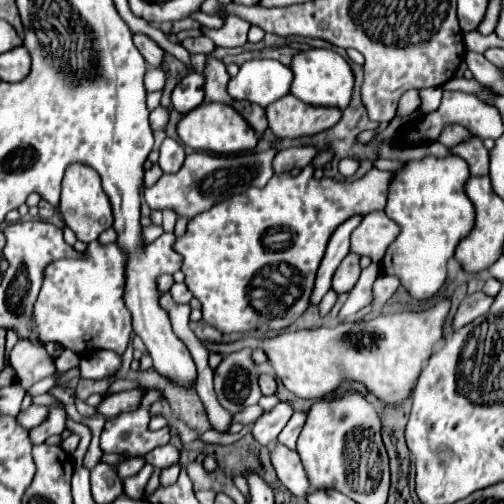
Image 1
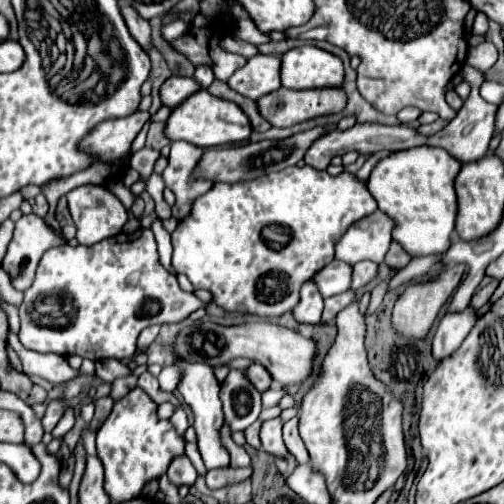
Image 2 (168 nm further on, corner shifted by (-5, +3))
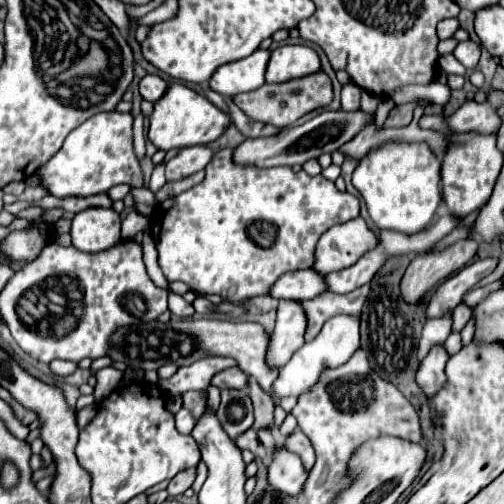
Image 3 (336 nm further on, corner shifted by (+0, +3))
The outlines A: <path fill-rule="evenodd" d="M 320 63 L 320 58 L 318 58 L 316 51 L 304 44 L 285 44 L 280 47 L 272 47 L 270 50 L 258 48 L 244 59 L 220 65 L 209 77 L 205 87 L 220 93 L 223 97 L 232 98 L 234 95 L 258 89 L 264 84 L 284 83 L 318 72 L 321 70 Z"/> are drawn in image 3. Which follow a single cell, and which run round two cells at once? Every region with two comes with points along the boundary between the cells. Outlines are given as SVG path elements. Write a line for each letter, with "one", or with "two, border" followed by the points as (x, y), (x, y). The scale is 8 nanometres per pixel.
A: two, border (271, 49), (264, 70), (265, 83)

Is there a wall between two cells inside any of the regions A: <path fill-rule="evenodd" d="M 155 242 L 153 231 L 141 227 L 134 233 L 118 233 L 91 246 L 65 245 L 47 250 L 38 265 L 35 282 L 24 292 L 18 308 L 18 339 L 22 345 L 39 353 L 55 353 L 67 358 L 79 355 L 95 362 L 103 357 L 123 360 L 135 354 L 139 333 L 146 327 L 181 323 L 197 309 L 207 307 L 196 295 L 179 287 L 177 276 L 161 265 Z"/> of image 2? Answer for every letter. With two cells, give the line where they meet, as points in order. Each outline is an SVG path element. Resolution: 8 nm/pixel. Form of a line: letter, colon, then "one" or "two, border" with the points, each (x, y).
A: one

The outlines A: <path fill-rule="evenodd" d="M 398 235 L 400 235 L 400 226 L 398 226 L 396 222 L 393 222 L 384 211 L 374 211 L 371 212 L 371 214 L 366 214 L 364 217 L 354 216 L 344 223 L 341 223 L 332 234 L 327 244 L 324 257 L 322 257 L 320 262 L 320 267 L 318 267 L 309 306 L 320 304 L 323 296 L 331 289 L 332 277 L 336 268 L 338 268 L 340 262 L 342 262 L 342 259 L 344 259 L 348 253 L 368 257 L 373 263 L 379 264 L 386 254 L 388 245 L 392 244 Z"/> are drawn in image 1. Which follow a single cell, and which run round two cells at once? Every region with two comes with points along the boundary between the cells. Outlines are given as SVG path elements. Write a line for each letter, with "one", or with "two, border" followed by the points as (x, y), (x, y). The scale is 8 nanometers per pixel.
A: two, border (363, 217), (350, 234), (350, 252)

